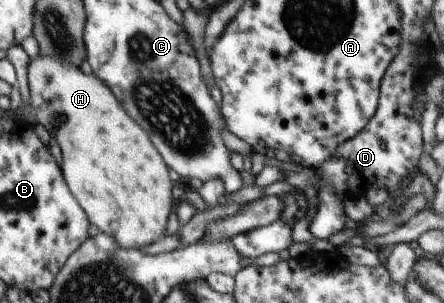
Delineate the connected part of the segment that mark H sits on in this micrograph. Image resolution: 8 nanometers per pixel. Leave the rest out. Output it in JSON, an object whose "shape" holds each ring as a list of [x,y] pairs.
{"shape":[[[40,53],[29,59],[27,77],[35,117],[49,127],[59,146],[63,147],[61,166],[65,179],[86,209],[91,223],[99,232],[114,235],[121,248],[141,250],[162,239],[173,211],[173,187],[176,185],[173,185],[169,167],[153,145],[149,133],[125,111],[103,79],[92,72],[87,75],[72,61]]]}

